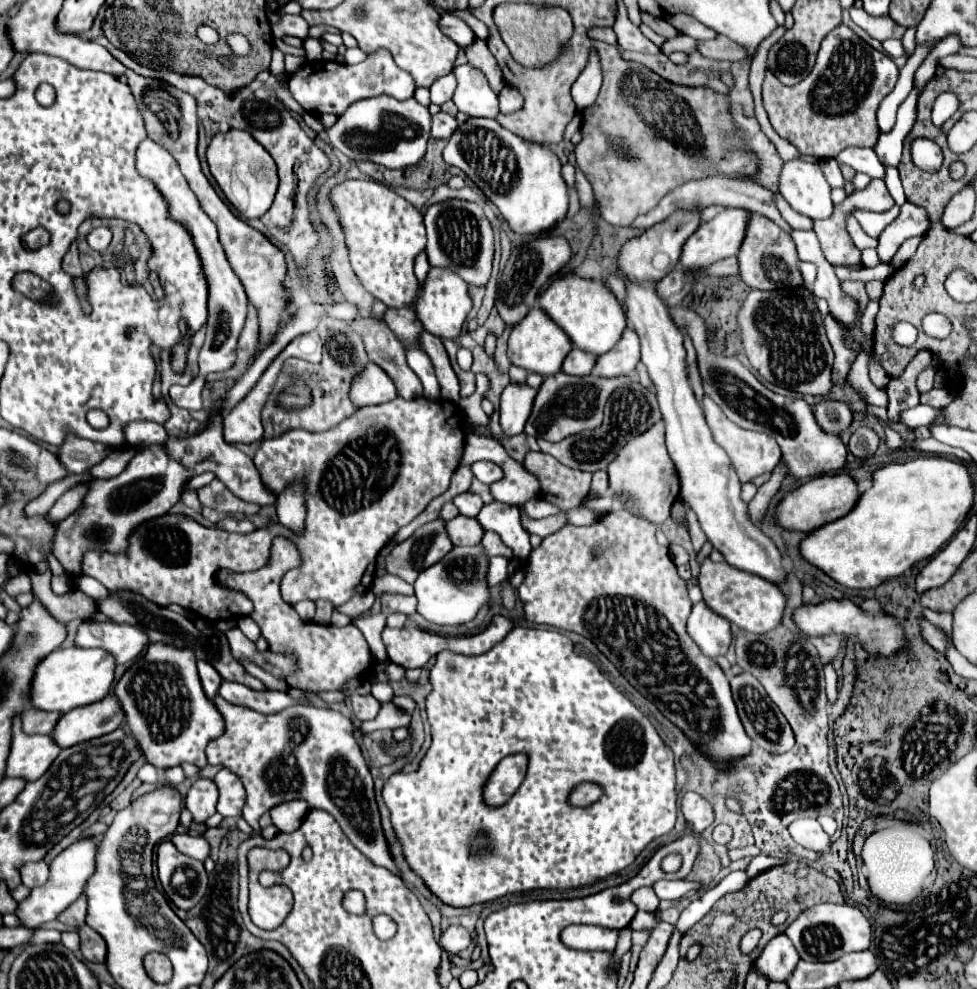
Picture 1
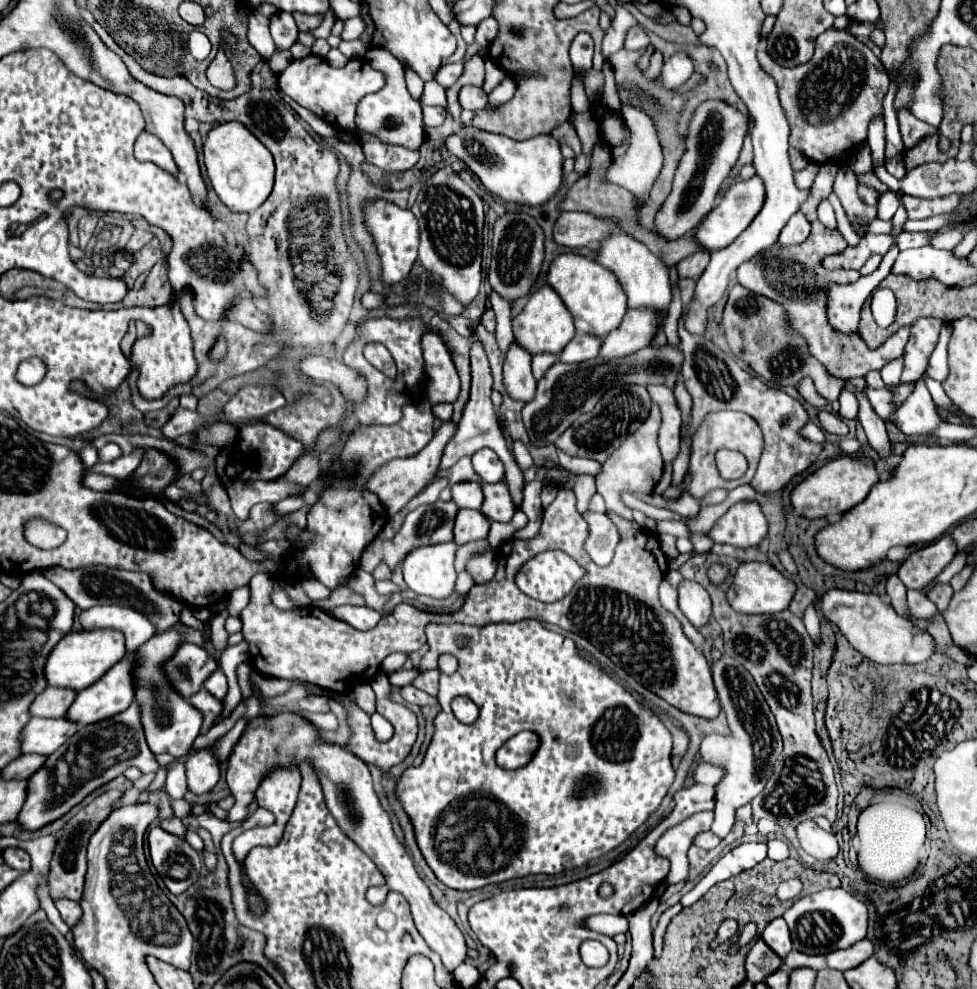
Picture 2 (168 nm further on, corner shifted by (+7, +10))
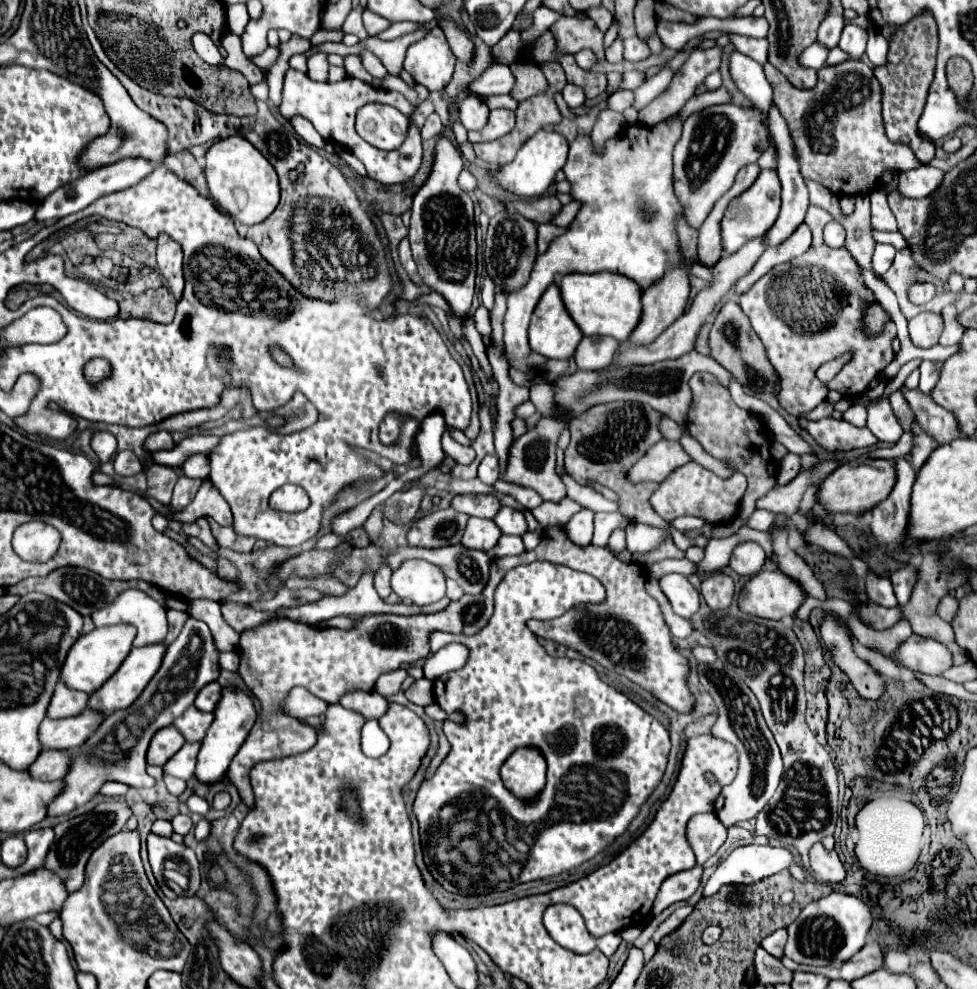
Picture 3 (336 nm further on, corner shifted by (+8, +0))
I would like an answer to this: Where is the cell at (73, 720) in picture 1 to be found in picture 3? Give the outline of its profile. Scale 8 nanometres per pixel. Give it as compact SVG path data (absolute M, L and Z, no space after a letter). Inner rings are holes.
M158 643L158 645L150 645L150 647L140 647L140 649L132 649L130 655L124 659L124 663L120 665L120 669L98 689L90 695L88 699L88 707L94 709L94 711L100 711L104 715L110 715L112 711L118 711L118 709L128 709L138 697L140 693L144 691L144 687L148 685L148 681L154 677L154 673L158 671L160 663L162 663L162 657L166 653L166 647L164 643Z

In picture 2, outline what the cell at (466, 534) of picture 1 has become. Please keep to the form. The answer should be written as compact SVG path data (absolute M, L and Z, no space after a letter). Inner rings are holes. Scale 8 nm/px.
M459 509L457 519L455 519L455 543L465 545L471 541L487 539L489 527L491 527L491 523L481 511Z

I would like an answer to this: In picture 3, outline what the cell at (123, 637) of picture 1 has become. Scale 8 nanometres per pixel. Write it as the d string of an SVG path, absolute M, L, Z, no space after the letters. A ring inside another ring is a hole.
M124 591L118 599L94 611L94 627L112 627L128 623L136 627L136 639L132 647L146 647L150 643L162 643L168 631L166 609L142 591Z

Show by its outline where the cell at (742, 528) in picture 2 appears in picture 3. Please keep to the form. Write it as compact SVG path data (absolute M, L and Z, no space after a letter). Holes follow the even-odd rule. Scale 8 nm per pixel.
M746 541L734 547L732 557L730 557L730 567L744 577L756 575L766 561L764 549L756 541Z

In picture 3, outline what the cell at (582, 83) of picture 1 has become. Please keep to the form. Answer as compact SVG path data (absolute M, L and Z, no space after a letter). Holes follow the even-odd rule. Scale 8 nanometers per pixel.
M582 49L582 51L578 51L578 53L574 55L574 59L576 59L578 67L582 67L582 69L586 69L586 71L596 63L596 57L594 57L594 53L592 53L590 49Z

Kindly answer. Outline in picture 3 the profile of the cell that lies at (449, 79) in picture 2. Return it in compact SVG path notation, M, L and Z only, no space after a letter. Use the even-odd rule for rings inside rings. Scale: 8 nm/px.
M494 61L478 79L474 79L468 89L480 95L500 95L500 93L510 93L514 85L514 75L508 65Z

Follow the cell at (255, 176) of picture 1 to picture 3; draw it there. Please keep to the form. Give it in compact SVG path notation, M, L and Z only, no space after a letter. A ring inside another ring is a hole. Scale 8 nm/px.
M228 137L212 143L212 147L206 153L204 175L212 199L236 221L256 225L264 221L278 205L278 175L274 167L268 163L268 159L264 159L264 155L258 153L258 149L244 137Z

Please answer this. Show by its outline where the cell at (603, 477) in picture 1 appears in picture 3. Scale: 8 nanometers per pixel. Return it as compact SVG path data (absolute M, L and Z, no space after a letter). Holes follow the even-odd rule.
M582 507L576 515L570 517L570 521L566 523L566 533L568 537L578 543L578 545L588 545L592 539L592 519L594 513L586 507Z

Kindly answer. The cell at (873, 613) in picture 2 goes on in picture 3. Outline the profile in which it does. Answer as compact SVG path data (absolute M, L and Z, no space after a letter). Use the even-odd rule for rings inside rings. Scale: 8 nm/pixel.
M914 633L896 647L890 659L894 663L902 663L910 671L926 675L942 675L952 665L952 655L942 643Z

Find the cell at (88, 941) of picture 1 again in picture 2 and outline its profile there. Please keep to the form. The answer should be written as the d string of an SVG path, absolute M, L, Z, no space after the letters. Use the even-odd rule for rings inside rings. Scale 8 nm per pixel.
M55 899L55 907L59 909L63 921L69 927L75 925L79 921L79 917L81 917L81 907L79 907L77 901L71 901L71 899Z

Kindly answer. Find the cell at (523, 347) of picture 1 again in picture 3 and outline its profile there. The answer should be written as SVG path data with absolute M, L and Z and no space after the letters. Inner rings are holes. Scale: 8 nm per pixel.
M554 283L544 291L544 295L540 297L540 301L532 313L528 339L530 339L532 351L538 355L544 355L548 359L570 359L582 339L582 333L576 327L576 323L572 321L572 317L568 315L566 307L562 303L562 297L560 297L560 289Z

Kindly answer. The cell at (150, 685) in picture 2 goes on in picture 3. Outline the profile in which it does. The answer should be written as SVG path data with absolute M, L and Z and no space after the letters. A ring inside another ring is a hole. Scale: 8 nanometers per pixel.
M172 725L162 727L152 737L152 743L148 747L148 765L162 767L184 743L186 743L186 739L184 739L184 735L180 735L180 731L176 731L176 727L172 727Z

